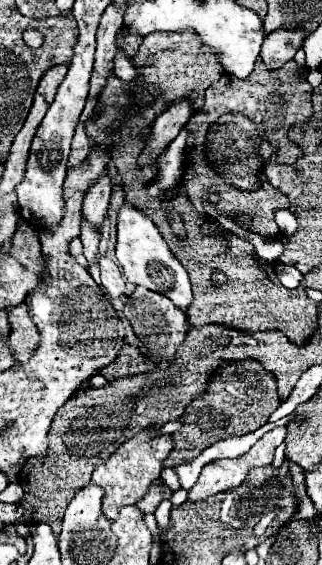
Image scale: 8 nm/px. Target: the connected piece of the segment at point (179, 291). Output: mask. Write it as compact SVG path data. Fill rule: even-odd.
M124 202L118 210L116 258L124 270L124 276L132 284L144 286L144 288L160 292L160 294L166 294L182 310L186 310L190 306L192 288L190 288L188 272L178 262L178 258L170 252L168 244L164 242L160 230L154 226L154 222L144 212L140 212L136 206L128 206L128 202Z

